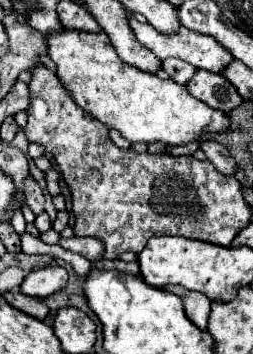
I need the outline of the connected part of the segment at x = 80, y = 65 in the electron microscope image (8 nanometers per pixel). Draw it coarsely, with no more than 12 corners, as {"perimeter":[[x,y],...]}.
{"perimeter":[[106,33],[48,35],[74,101],[130,143],[202,143],[224,111],[124,63]]}

